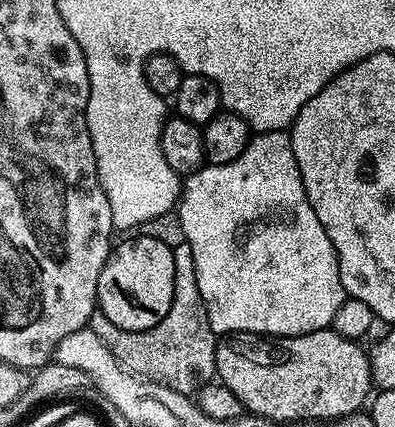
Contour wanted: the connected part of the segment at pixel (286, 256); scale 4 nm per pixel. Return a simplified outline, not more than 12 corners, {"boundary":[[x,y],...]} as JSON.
{"boundary":[[288,130],[184,176],[218,337],[324,331],[347,298]]}

